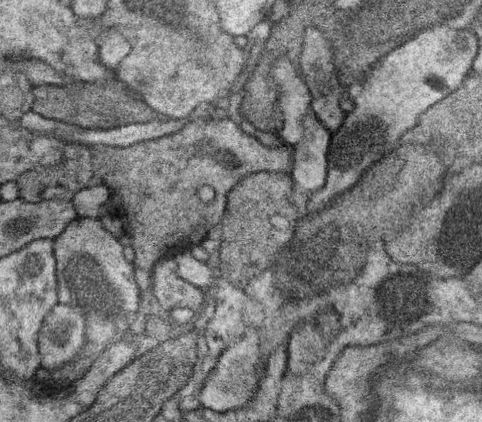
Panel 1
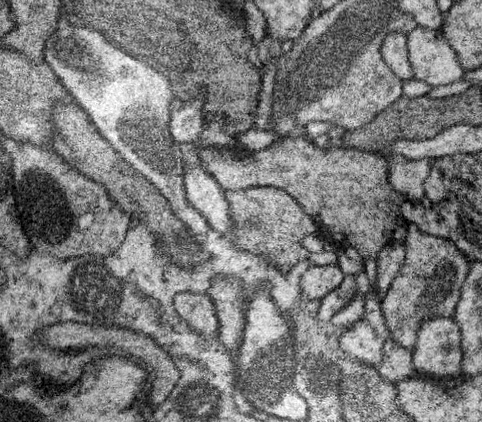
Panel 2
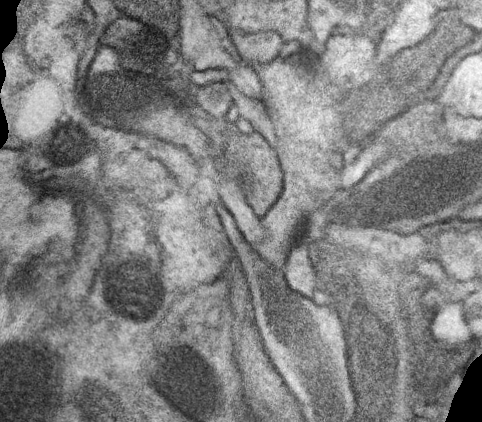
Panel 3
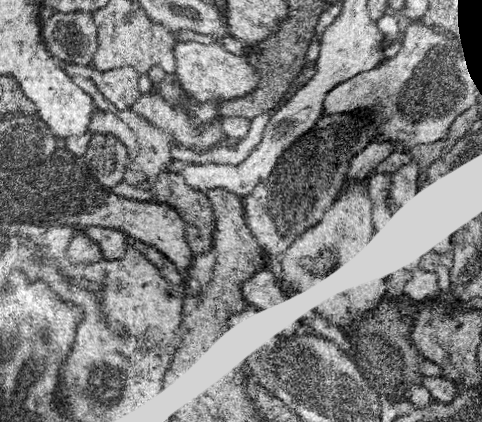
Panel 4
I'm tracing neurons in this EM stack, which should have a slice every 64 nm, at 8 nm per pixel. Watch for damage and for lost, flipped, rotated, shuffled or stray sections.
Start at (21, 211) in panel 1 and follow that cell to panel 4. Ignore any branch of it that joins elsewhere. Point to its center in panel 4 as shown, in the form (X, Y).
(173, 10)

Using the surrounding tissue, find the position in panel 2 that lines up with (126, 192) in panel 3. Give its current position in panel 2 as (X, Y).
(173, 327)

